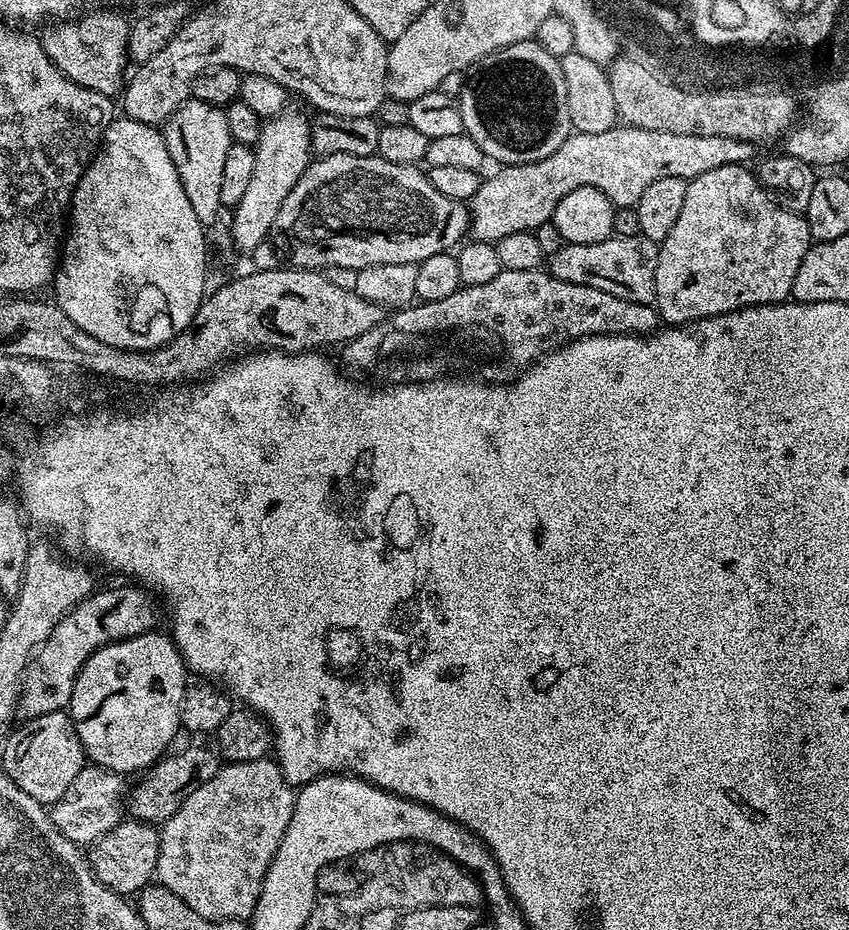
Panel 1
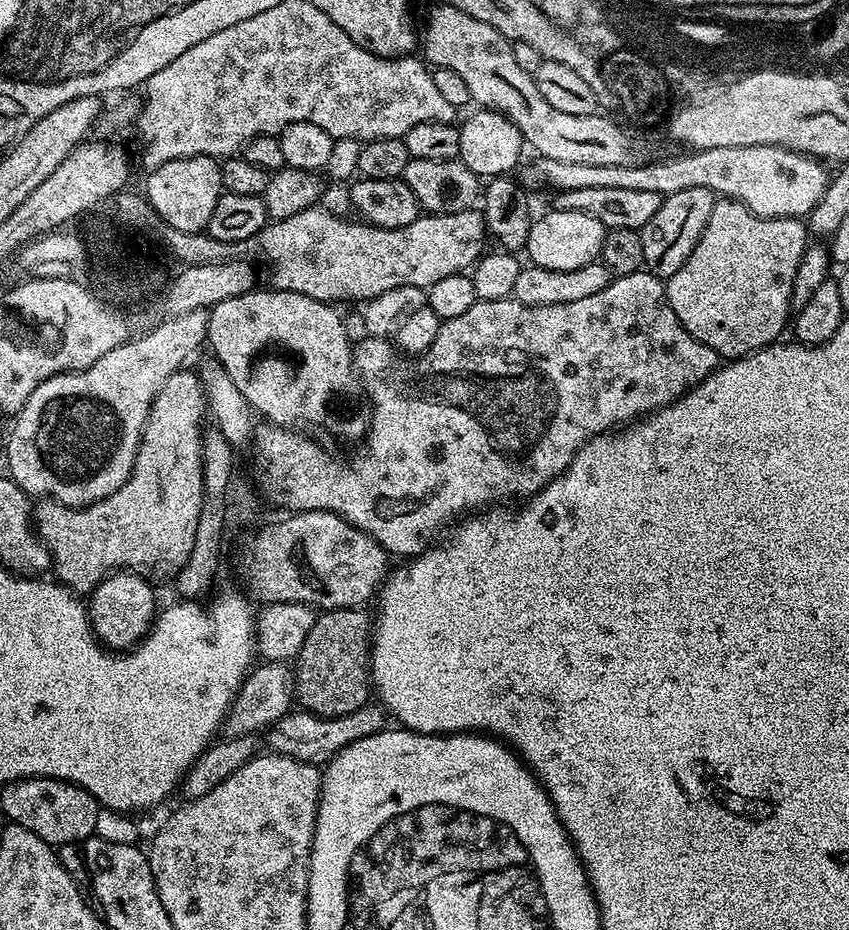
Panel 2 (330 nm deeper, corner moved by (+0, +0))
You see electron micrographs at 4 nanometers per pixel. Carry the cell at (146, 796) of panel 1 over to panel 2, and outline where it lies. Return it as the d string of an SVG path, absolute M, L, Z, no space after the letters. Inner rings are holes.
M374 702L362 705L356 712L328 719L312 712L296 710L283 716L273 727L267 729L266 736L269 746L272 747L269 749L275 755L293 756L303 764L326 766L339 752L346 750L346 746L385 731L384 720L386 721L386 713L383 707Z

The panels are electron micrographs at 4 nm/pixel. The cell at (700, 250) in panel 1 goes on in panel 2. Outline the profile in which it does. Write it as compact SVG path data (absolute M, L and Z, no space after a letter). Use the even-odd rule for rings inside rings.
M717 199L715 206L712 207L710 220L706 222L706 226L702 230L702 234L698 238L698 242L694 246L690 258L686 258L684 265L681 266L675 274L667 277L666 280L668 301L674 310L674 314L678 318L678 322L697 342L710 346L710 350L714 350L716 355L721 358L750 356L760 348L767 348L769 344L777 343L777 341L781 339L780 331L782 331L783 328L786 328L786 321L789 319L790 309L792 308L794 274L798 274L798 262L802 262L802 254L804 253L805 248L808 247L809 243L810 232L803 219L793 217L778 217L776 219L760 217L749 211L746 205L740 203L739 199Z

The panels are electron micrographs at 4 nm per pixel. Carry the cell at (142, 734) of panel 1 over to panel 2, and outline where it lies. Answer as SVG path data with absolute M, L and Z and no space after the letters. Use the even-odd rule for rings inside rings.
M117 570L111 576L105 576L104 581L91 593L87 605L88 619L92 621L92 631L97 640L108 650L128 650L148 635L157 615L156 596L152 593L153 585L135 570Z

